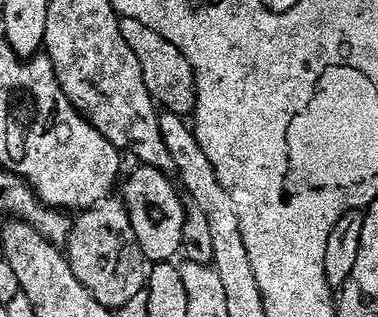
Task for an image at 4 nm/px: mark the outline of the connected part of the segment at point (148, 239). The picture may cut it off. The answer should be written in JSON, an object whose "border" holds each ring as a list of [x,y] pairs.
{"border":[[[142,166],[137,170],[139,172],[123,186],[120,193],[127,210],[130,211],[130,225],[147,261],[173,261],[175,259],[173,256],[177,257],[182,251],[182,227],[186,221],[183,197],[179,189],[169,179],[163,177],[159,168]]]}

